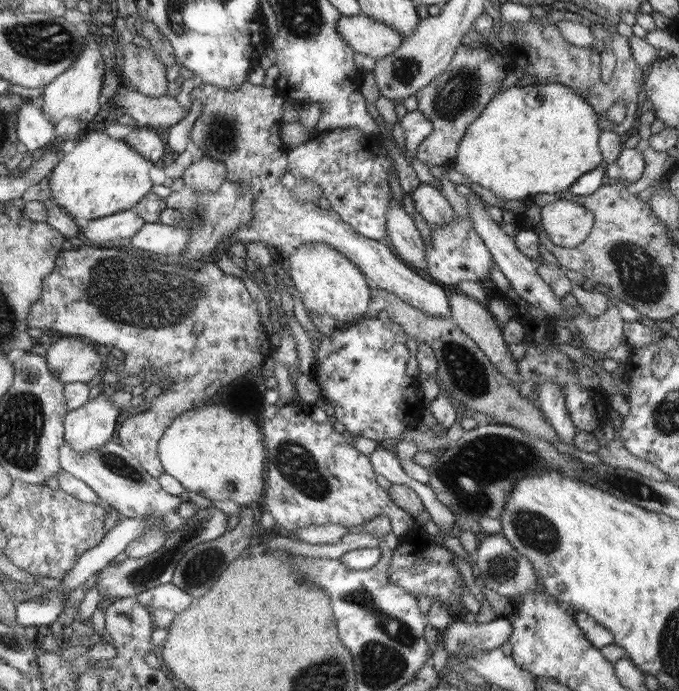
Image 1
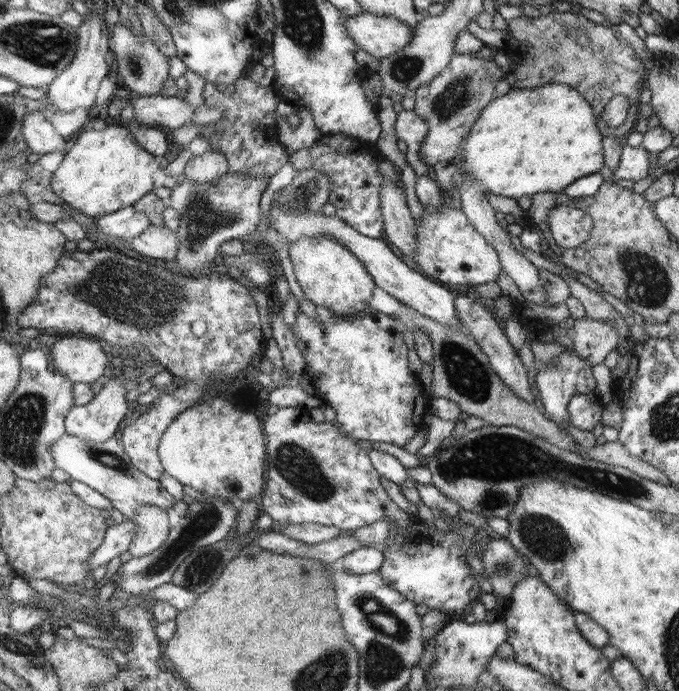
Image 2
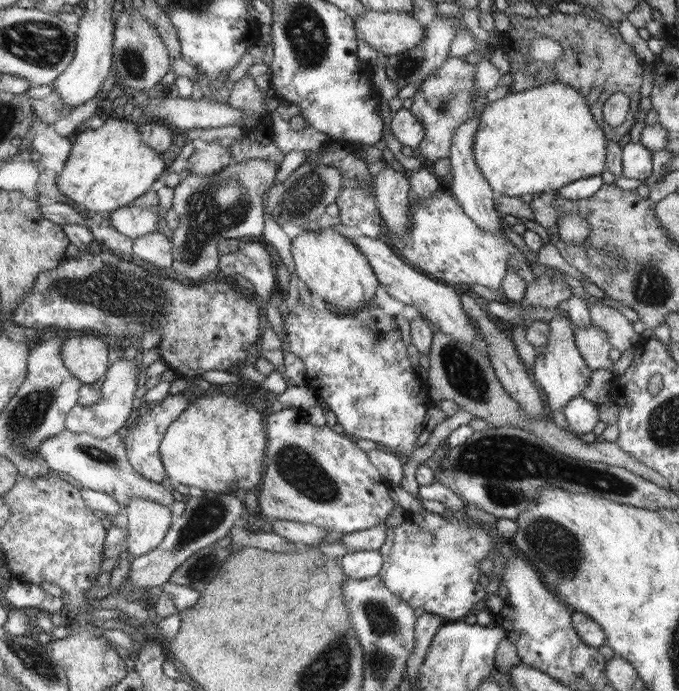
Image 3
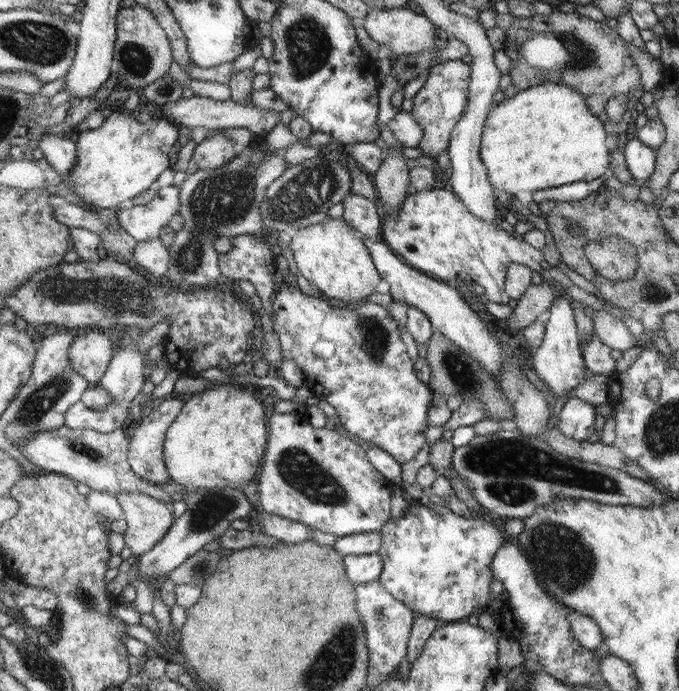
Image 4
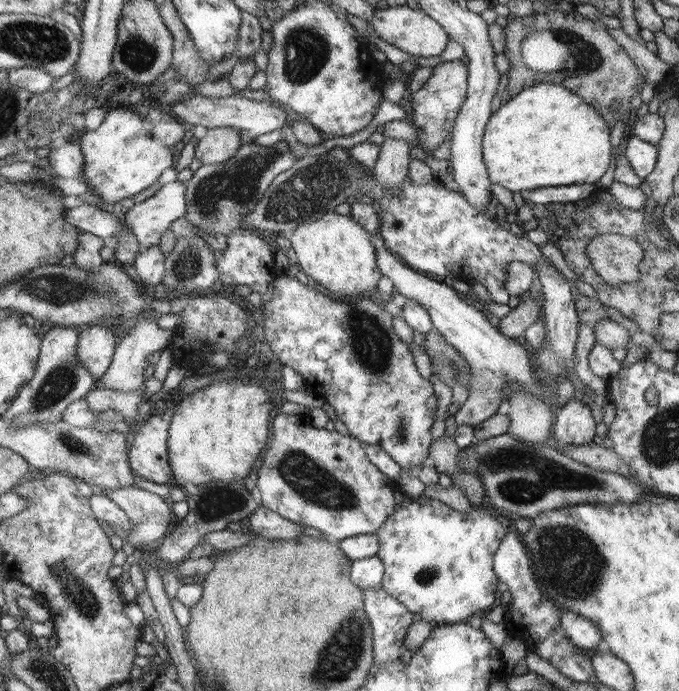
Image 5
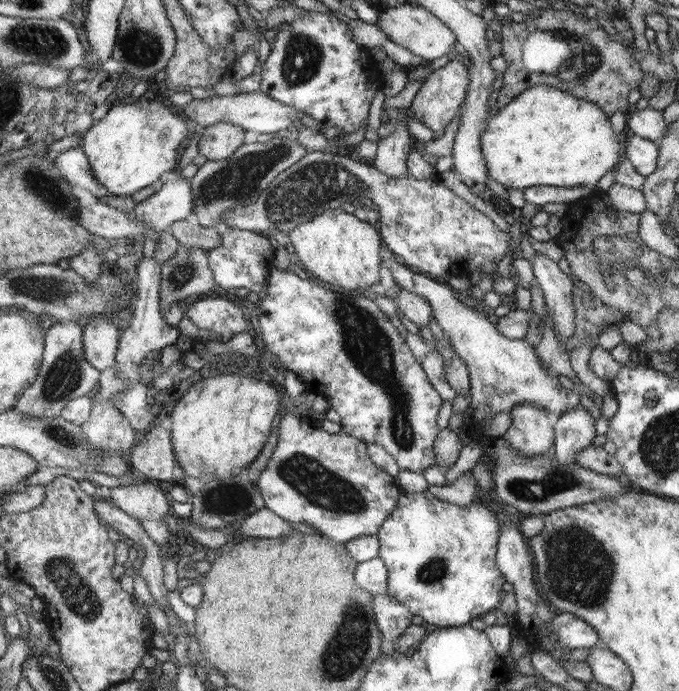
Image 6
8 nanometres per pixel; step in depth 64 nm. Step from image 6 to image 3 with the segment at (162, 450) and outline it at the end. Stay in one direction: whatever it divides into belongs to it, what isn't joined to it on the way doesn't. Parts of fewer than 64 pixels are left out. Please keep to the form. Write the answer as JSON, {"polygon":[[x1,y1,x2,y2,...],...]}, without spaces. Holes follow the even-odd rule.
{"polygon":[[193,385,190,390,186,389,181,393,177,393,176,395,168,395,163,399,163,401,156,402,151,405,151,411,144,414,140,417,136,423,134,428,130,428,128,430,128,436,126,436,126,447,128,448,128,457,130,462,133,463,133,466,138,472,145,475,146,478,152,479,154,482,162,482,167,476,168,472,165,470,165,465,161,459,161,442,162,438,165,437,165,433,169,430,169,426,173,424,174,421,177,420,178,417,181,416,182,413,185,412,189,405,191,404,192,396,194,396,194,392,199,392,200,387,196,389]]}

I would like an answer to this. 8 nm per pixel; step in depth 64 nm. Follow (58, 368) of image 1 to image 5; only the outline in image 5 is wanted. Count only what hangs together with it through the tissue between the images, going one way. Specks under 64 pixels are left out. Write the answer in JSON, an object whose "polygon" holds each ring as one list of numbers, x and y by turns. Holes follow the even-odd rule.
{"polygon":[[97,325,80,332,78,363,86,367,86,371,90,371,90,375,98,383,109,371,116,353,117,345,112,329,113,326]]}

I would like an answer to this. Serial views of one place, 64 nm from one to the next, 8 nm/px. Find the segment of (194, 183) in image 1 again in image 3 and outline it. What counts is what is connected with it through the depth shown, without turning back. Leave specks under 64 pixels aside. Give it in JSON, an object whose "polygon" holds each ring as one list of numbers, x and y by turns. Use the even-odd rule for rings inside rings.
{"polygon":[[215,140,209,142,204,149,195,150,189,157,191,174,206,176,216,174,231,164,232,154,229,151,228,142]]}

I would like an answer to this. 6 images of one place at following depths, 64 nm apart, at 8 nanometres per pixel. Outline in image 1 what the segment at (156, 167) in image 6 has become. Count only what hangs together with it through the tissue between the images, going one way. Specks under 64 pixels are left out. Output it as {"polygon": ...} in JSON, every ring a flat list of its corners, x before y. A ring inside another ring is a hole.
{"polygon":[[134,128,123,139,114,139,104,132,89,131,77,141,78,145,69,153,62,156,62,160,47,175,47,182,56,204,73,218,84,218,92,221,104,218,124,210,131,210,148,194,152,188,150,168,152,162,161,162,164,158,164,142,150,128]]}

